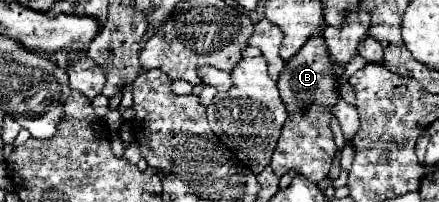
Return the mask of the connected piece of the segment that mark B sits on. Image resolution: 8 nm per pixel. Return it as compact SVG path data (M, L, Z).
M316 33L316 37L310 37L308 43L300 49L300 53L296 53L286 63L284 73L278 79L280 97L284 99L284 105L290 115L282 127L282 135L270 161L270 167L274 169L276 177L282 177L288 171L296 171L318 183L328 175L332 157L336 153L336 143L328 127L332 115L330 109L336 103L336 93L332 93L332 81L336 81L332 59L328 57L328 49L324 45L322 35Z

